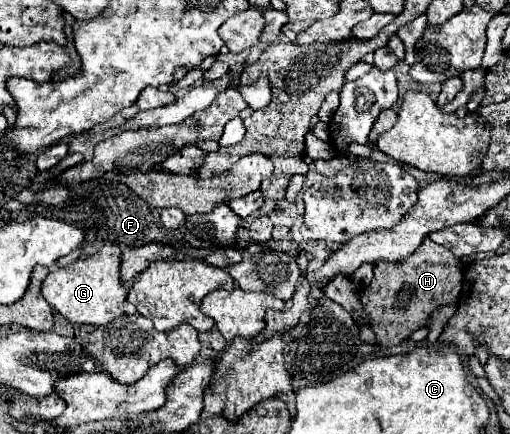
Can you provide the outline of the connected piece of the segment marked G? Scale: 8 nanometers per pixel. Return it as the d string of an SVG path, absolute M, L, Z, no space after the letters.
M104 246L94 256L78 258L70 266L52 270L42 282L42 294L46 302L52 308L56 308L66 320L74 324L106 326L122 314L120 304L126 300L126 290L120 284L118 266L120 266L120 250Z

